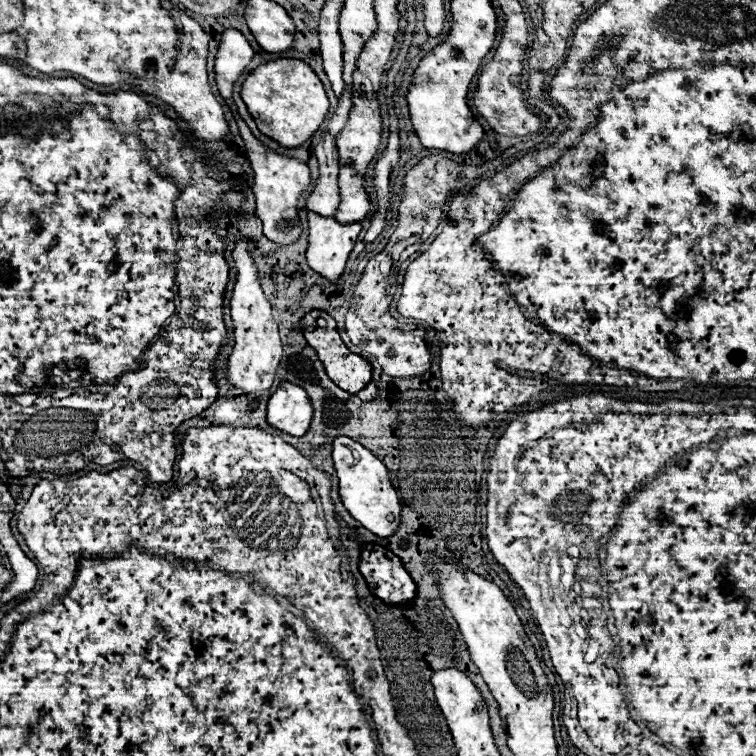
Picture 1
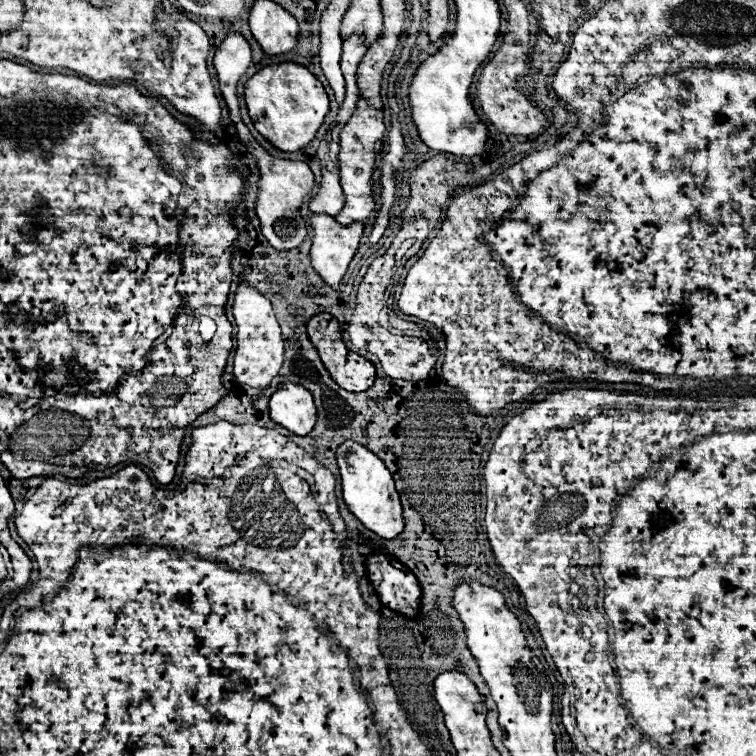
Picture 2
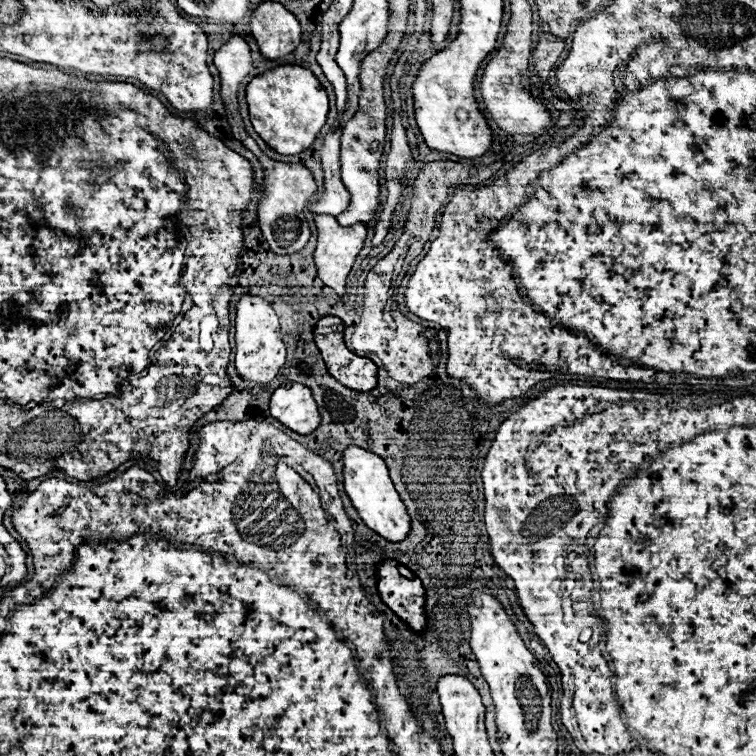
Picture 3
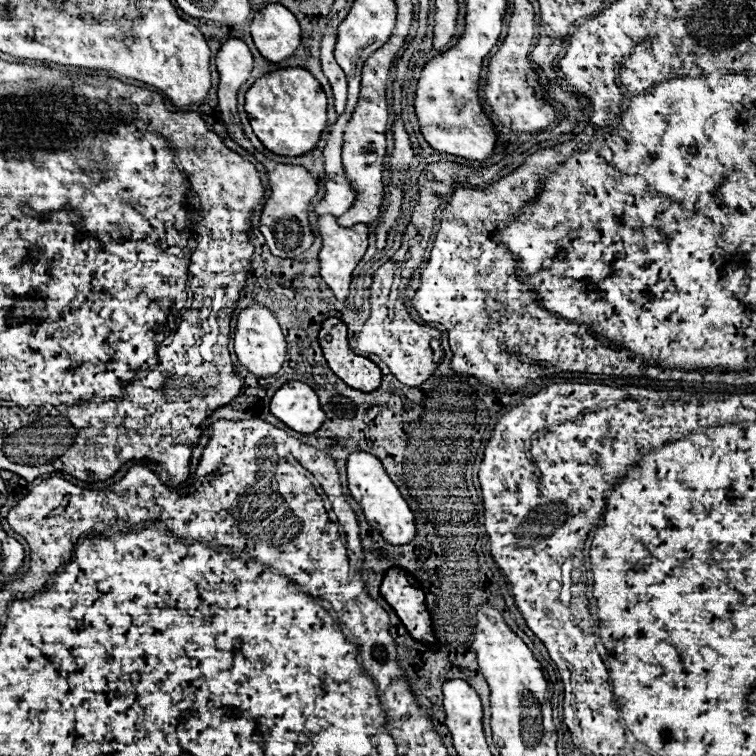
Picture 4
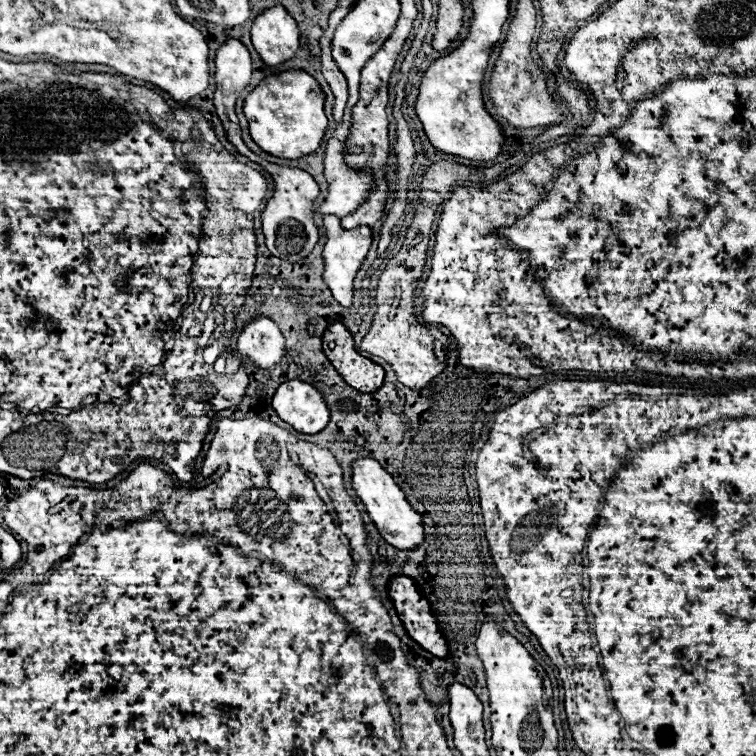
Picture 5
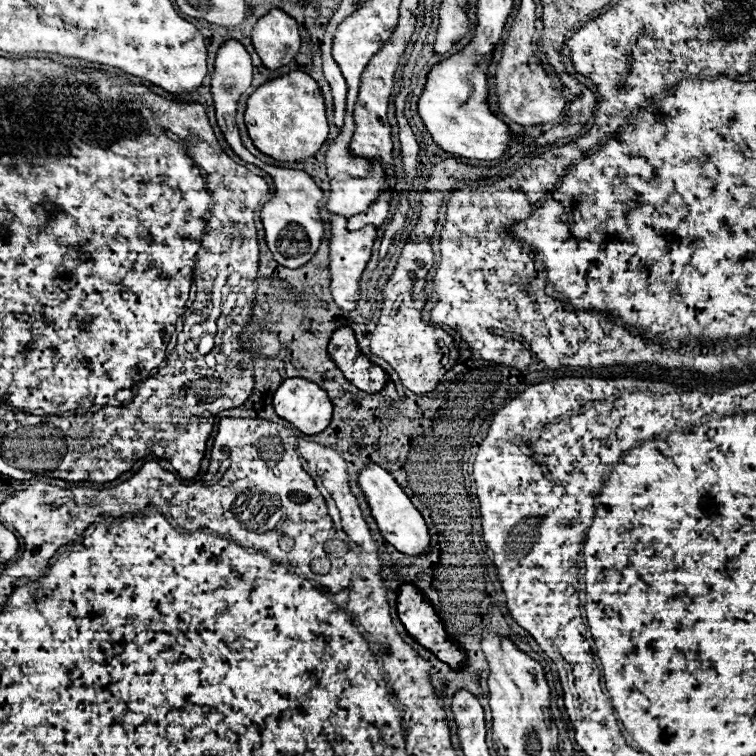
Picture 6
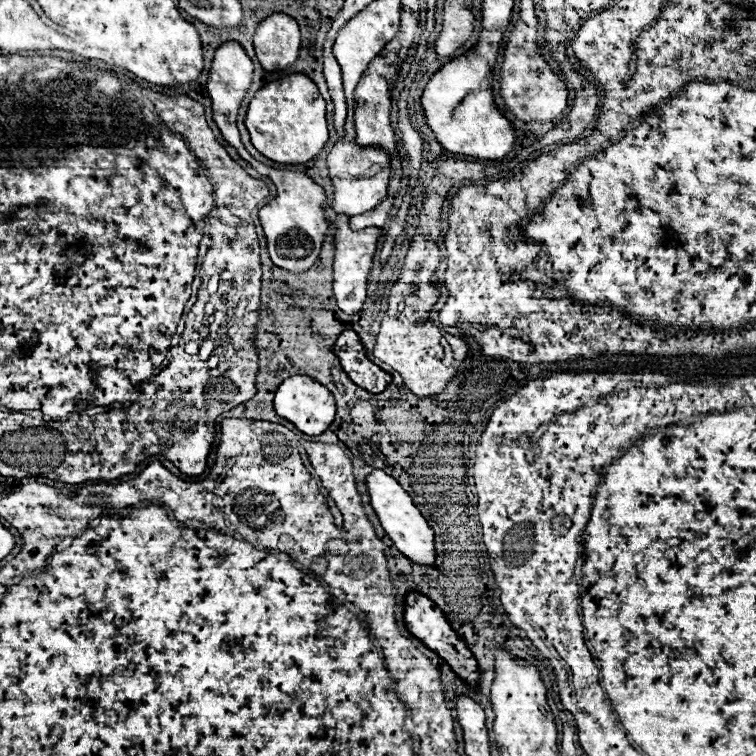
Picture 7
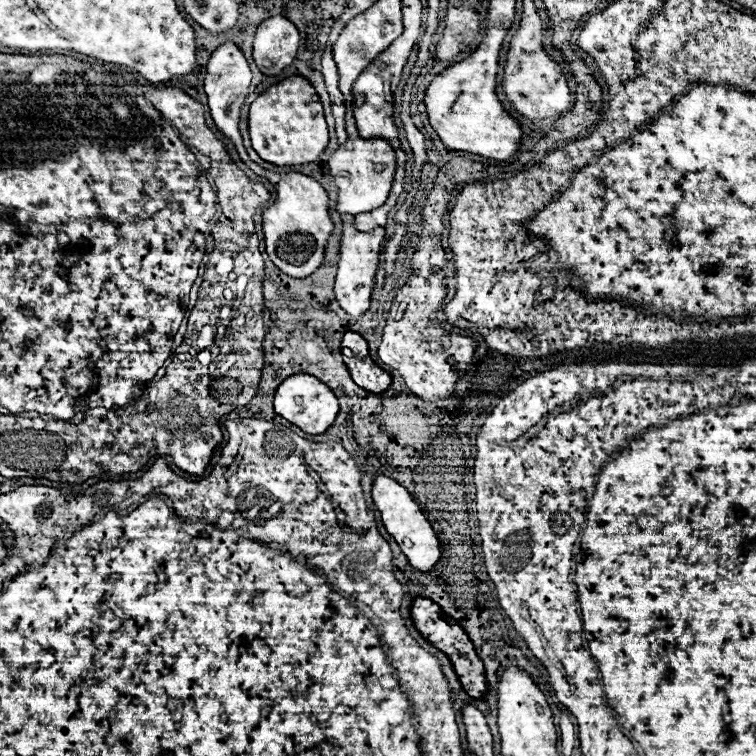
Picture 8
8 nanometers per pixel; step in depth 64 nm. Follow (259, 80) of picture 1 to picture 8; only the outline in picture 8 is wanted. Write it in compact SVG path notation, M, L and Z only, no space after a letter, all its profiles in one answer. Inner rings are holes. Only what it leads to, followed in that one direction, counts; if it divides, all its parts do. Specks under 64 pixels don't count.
M290 76L266 92L262 92L252 104L248 114L252 148L262 160L276 166L298 166L318 160L328 146L328 126L324 120L322 102L314 86L302 76Z

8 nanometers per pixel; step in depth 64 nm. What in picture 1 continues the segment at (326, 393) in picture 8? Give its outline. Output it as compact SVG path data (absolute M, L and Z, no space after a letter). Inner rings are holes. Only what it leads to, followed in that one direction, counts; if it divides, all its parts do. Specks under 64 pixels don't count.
M282 382L268 400L268 424L290 436L304 436L312 420L312 404L304 388Z

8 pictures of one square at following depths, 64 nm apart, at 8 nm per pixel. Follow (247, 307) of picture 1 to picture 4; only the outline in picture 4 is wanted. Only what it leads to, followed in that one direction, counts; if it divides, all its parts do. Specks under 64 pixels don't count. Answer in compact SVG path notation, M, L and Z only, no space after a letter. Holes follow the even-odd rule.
M252 302L248 308L240 312L234 332L234 350L238 364L256 378L270 378L282 368L282 362L286 360L286 342L280 324L268 308L260 306L258 302Z

